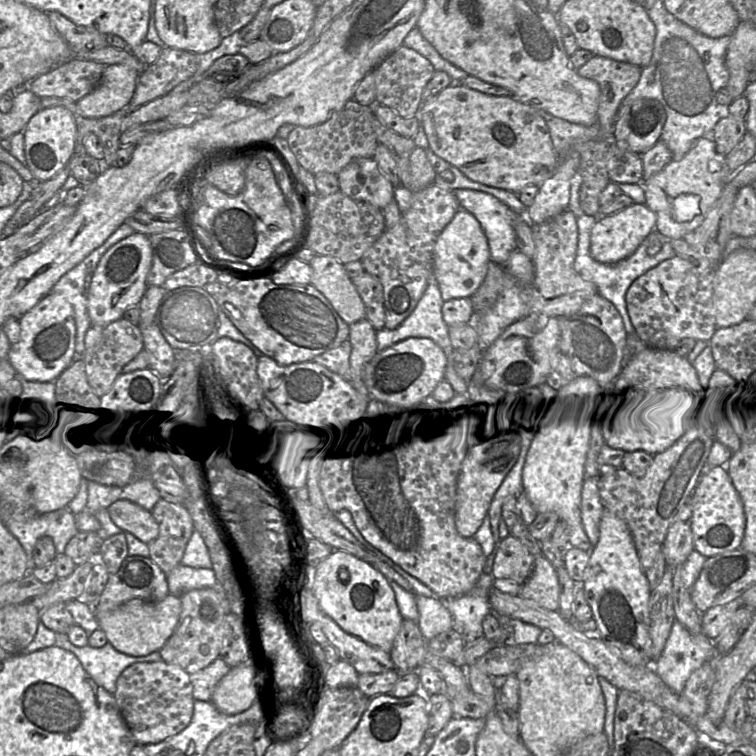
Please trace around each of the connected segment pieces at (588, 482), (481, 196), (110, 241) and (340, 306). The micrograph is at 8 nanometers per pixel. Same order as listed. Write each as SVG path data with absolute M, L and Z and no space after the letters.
M586 477L582 490L581 520L583 528L593 546L599 540L599 525L604 509L605 507L600 498L599 479L597 477Z
M468 189L453 191L459 201L461 209L471 213L480 223L487 238L491 261L502 266L506 265L511 253L516 250L515 232L513 229L513 215L516 213L494 196Z
M127 223L115 232L73 269L63 275L50 293L62 295L72 306L76 326L75 358L81 358L85 351L85 335L91 327L88 314L88 291L93 274L102 256L116 243L136 233Z
M316 255L310 262L310 284L331 304L348 325L366 317L365 306L343 264L332 256Z

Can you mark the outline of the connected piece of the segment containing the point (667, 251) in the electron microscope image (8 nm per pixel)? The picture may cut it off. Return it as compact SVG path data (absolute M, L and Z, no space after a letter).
M583 215L577 218L578 227L578 249L574 262L576 272L585 281L593 283L597 287L597 292L603 298L611 302L619 312L623 327L627 334L633 333L633 327L627 312L625 296L630 285L641 275L648 272L650 269L659 265L675 256L671 242L667 241L662 246L659 252L654 256L648 256L646 248L648 246L648 239L639 245L632 255L614 264L603 264L593 259L590 254L590 236L594 224L597 222L596 217Z

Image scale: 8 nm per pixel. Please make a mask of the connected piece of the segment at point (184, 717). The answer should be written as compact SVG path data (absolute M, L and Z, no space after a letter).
M164 661L139 662L127 667L117 680L113 696L136 745L156 744L175 736L192 719L194 698L190 675Z

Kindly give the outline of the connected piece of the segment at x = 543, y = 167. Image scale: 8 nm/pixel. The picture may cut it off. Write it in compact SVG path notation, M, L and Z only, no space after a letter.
M455 83L424 102L417 118L427 137L429 149L472 181L518 194L527 185L540 187L559 167L559 156L539 111L512 97L489 95Z

